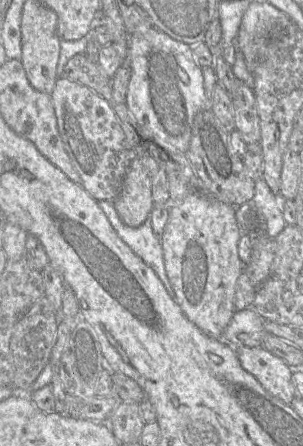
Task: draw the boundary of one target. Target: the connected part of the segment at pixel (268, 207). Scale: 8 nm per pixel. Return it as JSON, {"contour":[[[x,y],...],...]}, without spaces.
{"contour":[[[263,178],[255,181],[252,204],[263,214],[267,226],[267,235],[272,239],[287,225],[282,213],[283,203],[284,197],[273,194]]]}

